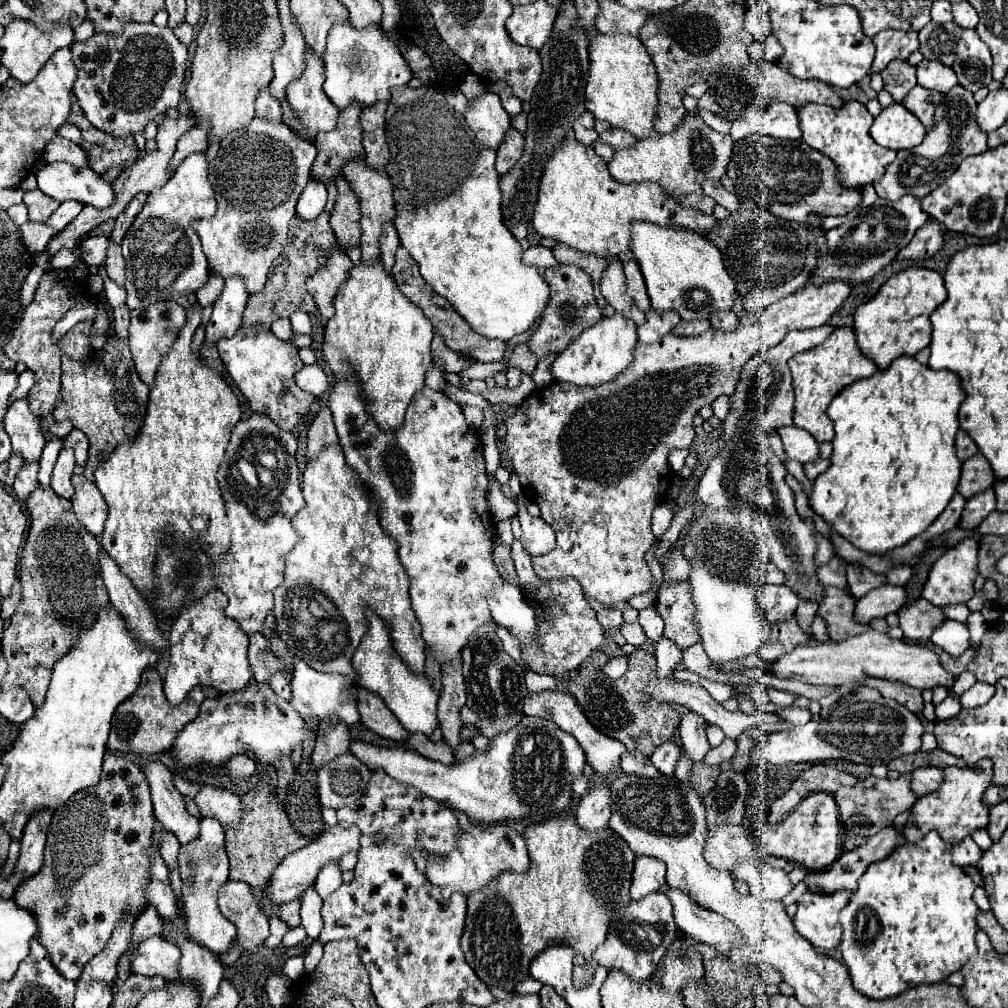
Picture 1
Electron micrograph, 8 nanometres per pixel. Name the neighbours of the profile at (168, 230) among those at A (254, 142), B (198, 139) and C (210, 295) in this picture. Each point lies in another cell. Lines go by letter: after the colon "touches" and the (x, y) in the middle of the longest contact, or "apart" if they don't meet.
A: touches (205, 218)
B: touches (186, 157)
C: touches (203, 285)

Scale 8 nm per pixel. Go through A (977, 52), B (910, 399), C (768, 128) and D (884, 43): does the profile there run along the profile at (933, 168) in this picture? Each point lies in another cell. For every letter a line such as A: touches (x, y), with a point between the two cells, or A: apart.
A: touches (966, 88)
B: apart
C: apart
D: apart

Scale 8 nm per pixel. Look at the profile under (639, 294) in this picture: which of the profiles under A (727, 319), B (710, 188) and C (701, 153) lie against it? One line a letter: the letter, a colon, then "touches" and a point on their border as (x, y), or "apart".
A: apart
B: apart
C: apart

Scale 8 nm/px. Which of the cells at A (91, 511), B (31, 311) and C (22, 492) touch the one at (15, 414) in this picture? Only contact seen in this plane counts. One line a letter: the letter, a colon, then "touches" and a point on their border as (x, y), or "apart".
A: apart
B: touches (31, 411)
C: touches (31, 462)

